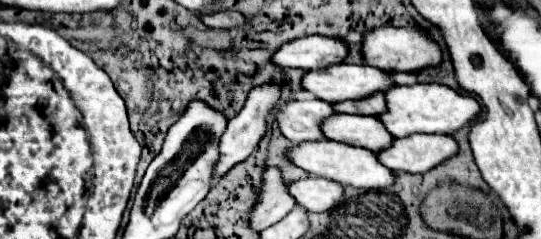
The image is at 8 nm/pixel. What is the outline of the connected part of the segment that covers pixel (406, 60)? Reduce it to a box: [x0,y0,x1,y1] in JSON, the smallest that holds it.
[362,26,440,72]

